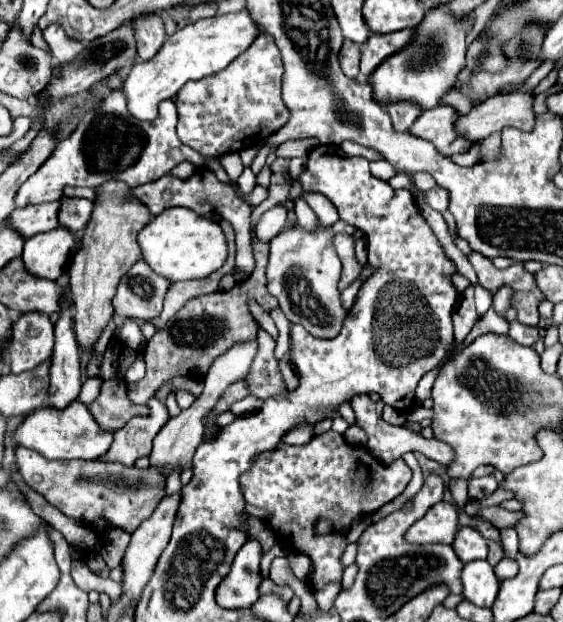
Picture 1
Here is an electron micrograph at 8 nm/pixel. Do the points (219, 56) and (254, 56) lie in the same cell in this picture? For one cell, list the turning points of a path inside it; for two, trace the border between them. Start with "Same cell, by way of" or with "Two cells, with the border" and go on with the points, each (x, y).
Two cells, with the border (189, 82), (201, 80), (206, 78), (206, 76), (213, 76), (225, 70), (232, 60), (235, 60), (252, 45), (252, 42), (259, 36), (261, 31)

